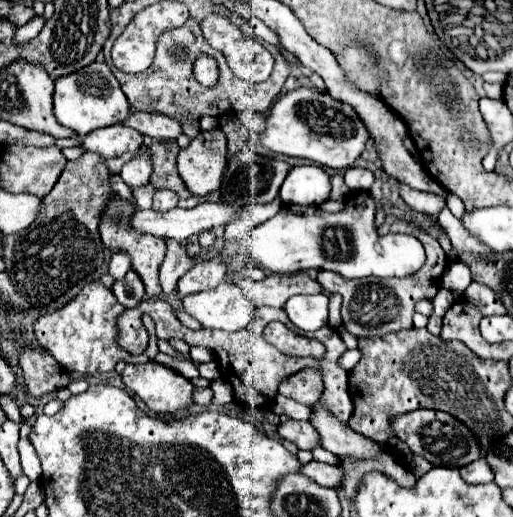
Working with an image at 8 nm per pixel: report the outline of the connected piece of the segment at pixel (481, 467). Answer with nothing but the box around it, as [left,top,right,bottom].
[460,458,494,484]

